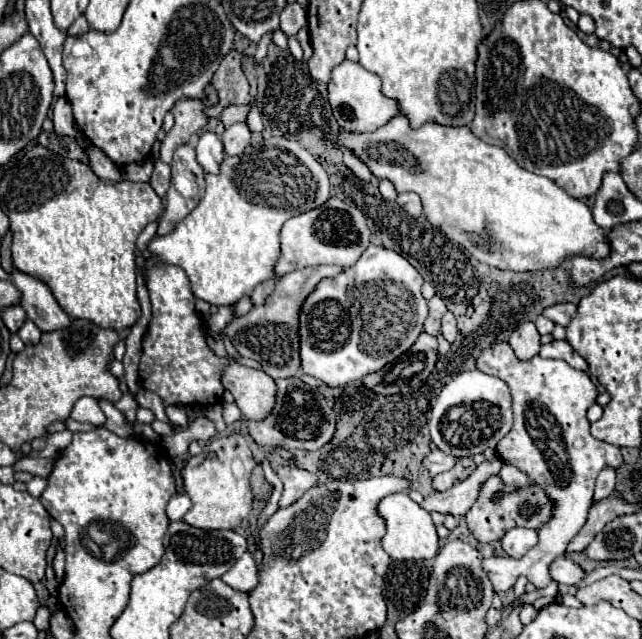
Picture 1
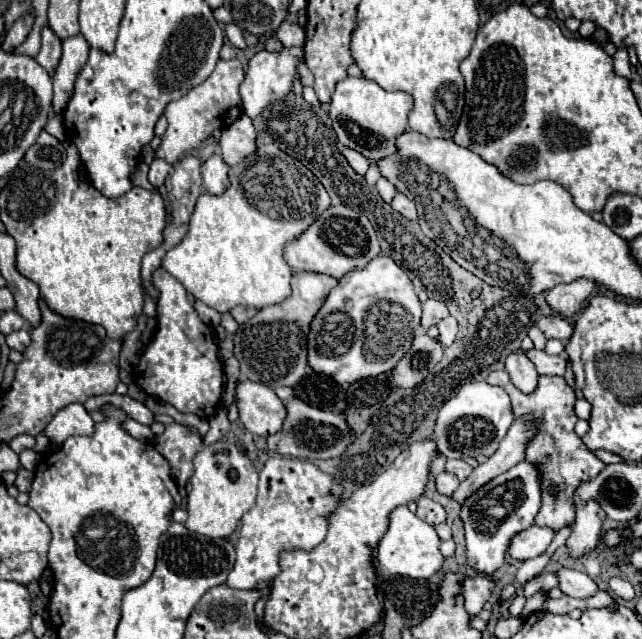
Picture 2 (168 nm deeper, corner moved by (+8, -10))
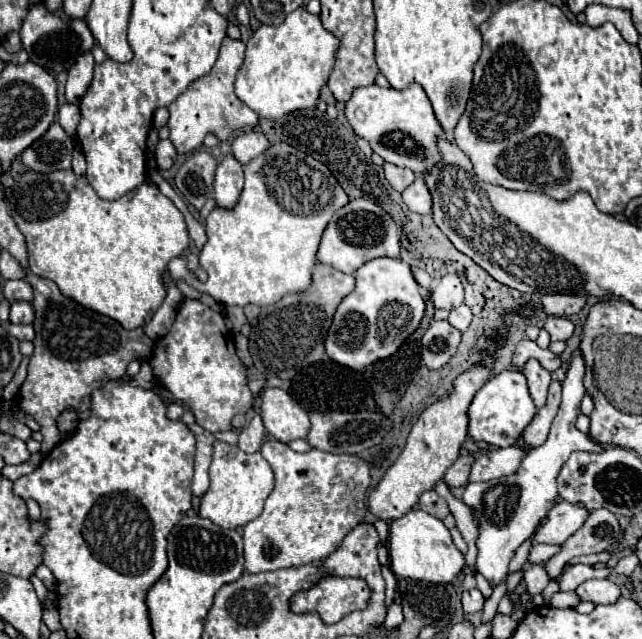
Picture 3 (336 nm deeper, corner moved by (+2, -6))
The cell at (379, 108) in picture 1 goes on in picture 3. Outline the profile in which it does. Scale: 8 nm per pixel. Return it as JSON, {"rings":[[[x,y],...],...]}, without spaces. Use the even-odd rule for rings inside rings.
{"rings":[[[377,84],[357,88],[351,100],[345,104],[345,116],[355,134],[365,138],[373,152],[377,152],[385,162],[409,168],[415,174],[431,172],[431,168],[441,162],[437,140],[447,140],[447,134],[435,118],[433,106],[419,84],[411,84],[405,90],[381,88]]]}

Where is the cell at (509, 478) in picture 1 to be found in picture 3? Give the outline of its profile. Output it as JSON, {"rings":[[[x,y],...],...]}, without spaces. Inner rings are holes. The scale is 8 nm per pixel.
{"rings":[[[577,348],[571,354],[571,360],[567,362],[567,374],[563,380],[563,402],[561,408],[551,424],[551,432],[545,444],[531,448],[525,460],[521,462],[519,470],[511,476],[503,476],[489,482],[469,482],[465,486],[463,502],[475,510],[479,518],[479,538],[477,538],[477,572],[487,578],[491,588],[503,582],[503,578],[509,572],[509,560],[513,558],[515,550],[535,532],[535,526],[541,522],[541,518],[547,516],[551,510],[555,498],[557,498],[557,474],[561,466],[567,462],[569,454],[575,450],[587,450],[587,452],[601,452],[601,446],[591,442],[587,434],[579,432],[575,428],[575,418],[579,414],[579,404],[583,400],[585,386],[585,360],[581,350]]]}

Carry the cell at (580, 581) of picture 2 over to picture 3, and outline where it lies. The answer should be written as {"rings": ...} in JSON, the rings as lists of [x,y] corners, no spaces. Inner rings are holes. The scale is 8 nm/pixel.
{"rings":[[[585,580],[575,594],[581,602],[589,600],[593,604],[615,604],[621,598],[621,590],[611,580]]]}

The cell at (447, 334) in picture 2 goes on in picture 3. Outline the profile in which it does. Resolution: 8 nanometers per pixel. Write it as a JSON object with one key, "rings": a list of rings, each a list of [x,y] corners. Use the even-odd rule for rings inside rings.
{"rings":[[[463,304],[463,306],[459,306],[459,308],[453,308],[453,310],[451,310],[451,314],[449,314],[449,324],[451,324],[453,328],[457,328],[457,330],[465,332],[465,330],[469,328],[469,324],[471,324],[471,318],[473,318],[471,308]]]}

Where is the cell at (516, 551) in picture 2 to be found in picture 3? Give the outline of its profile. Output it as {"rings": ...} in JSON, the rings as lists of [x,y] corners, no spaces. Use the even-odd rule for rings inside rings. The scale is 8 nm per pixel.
{"rings":[[[559,502],[551,508],[547,522],[533,536],[533,544],[563,544],[573,532],[577,532],[589,516],[589,510],[583,504]]]}

